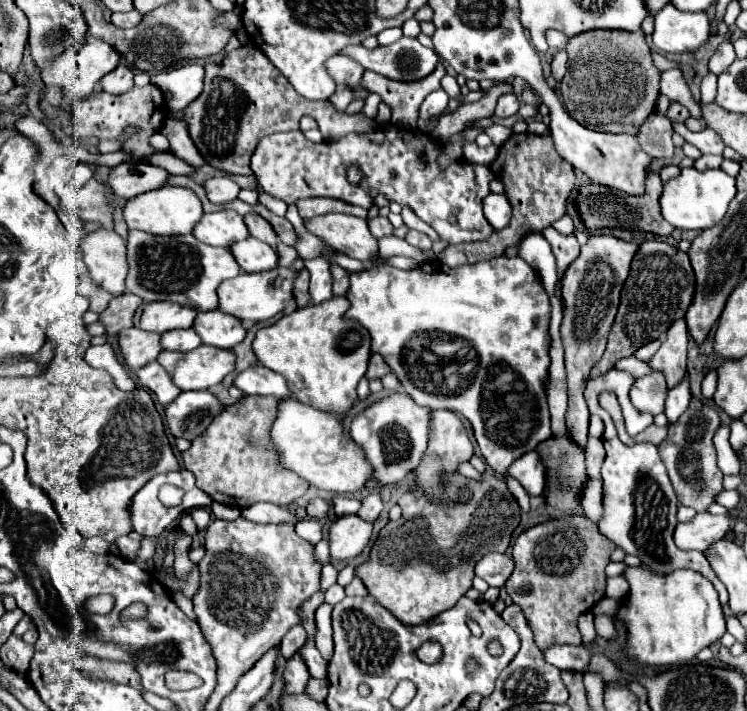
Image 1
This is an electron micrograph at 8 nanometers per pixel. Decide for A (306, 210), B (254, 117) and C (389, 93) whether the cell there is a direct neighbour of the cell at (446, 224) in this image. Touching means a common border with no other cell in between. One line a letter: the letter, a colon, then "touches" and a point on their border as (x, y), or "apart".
A: touches (334, 198)
B: touches (261, 139)
C: touches (400, 126)

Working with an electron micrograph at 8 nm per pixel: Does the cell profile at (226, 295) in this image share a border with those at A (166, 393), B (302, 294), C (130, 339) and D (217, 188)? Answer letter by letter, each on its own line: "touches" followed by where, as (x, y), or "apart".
A: apart
B: touches (294, 282)
C: apart
D: apart

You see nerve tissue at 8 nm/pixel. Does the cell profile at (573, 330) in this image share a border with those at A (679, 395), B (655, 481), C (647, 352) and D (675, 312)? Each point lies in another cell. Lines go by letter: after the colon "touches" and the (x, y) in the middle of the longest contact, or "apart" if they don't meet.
A: apart
B: touches (584, 397)
C: apart
D: touches (618, 307)

